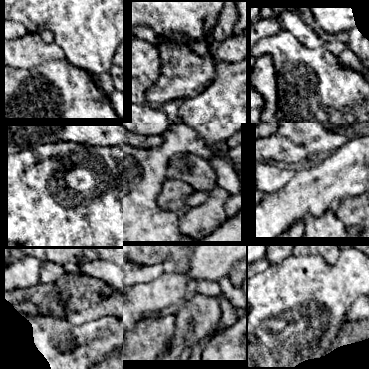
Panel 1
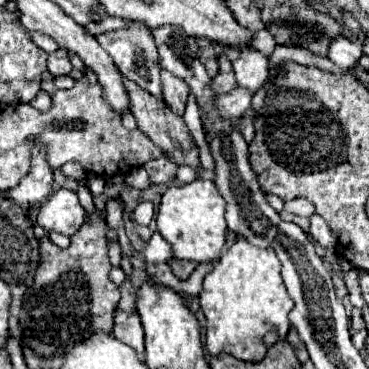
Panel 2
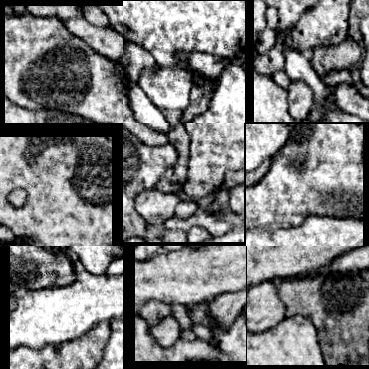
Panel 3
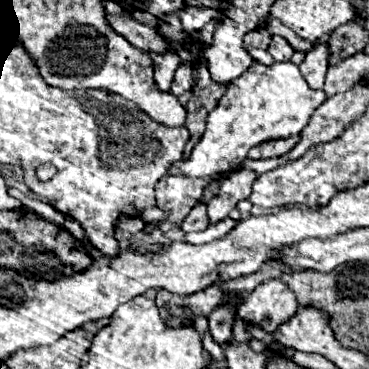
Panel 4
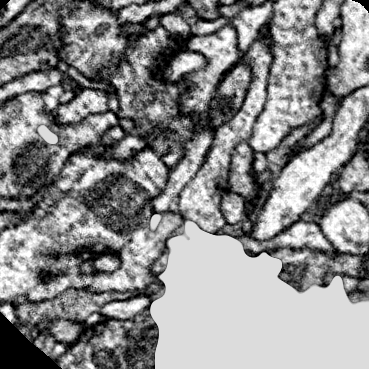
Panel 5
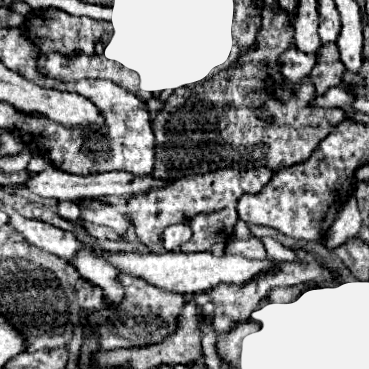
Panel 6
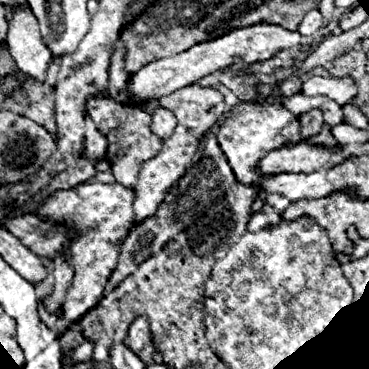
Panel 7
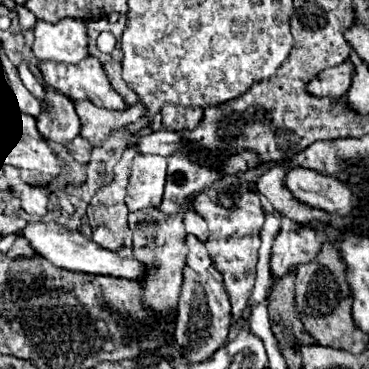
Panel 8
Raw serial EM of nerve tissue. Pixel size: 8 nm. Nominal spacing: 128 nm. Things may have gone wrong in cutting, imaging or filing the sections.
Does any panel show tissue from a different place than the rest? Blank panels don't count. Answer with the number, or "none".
2

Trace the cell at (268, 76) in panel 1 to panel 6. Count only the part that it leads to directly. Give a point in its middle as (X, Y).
(307, 24)

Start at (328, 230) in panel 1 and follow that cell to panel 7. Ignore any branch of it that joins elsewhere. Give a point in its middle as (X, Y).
(30, 53)

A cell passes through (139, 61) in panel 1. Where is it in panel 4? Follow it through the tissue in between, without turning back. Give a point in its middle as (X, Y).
(184, 81)

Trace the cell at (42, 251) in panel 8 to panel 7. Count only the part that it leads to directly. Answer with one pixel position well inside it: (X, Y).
(255, 42)

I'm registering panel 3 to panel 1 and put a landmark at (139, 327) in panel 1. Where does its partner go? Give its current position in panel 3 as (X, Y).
(79, 321)

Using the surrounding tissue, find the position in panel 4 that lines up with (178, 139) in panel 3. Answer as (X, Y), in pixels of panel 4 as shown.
(198, 125)

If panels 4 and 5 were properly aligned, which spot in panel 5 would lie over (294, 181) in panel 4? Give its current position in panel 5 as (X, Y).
(276, 111)

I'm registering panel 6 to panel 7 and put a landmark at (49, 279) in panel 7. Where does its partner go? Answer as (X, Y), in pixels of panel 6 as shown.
(359, 179)

